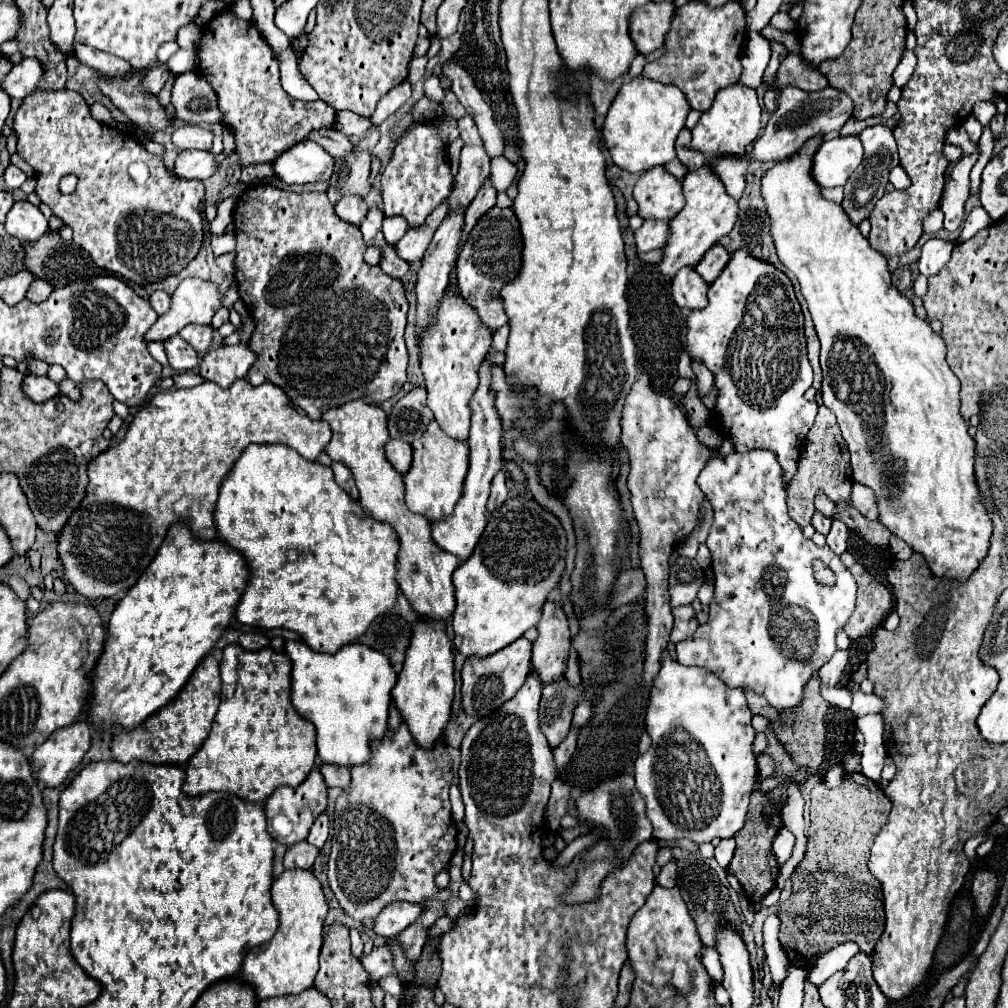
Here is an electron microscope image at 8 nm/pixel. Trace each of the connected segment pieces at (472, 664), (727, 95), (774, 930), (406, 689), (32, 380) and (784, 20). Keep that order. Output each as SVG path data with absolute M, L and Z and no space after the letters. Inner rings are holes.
M517 638L513 644L501 648L499 652L483 658L467 658L461 670L463 678L463 710L471 716L483 718L495 712L503 702L513 698L517 690L523 686L525 678L529 676L531 670L531 648L533 644L527 638Z
M737 82L729 88L721 88L709 112L703 112L697 126L691 130L693 132L691 148L701 150L707 156L707 162L721 154L745 154L747 146L751 146L759 136L759 128L761 128L761 106L757 94L753 88L747 88L741 82Z
M771 914L767 916L765 920L765 926L763 926L763 950L765 950L765 960L771 968L771 976L773 976L773 982L783 982L785 974L787 974L787 954L785 950L781 948L781 942L779 942L779 916L777 914Z
M421 620L415 626L403 670L391 694L393 694L395 708L399 710L403 722L409 726L409 732L413 740L417 740L417 746L421 746L421 750L431 750L433 740L439 740L445 734L445 728L451 718L453 696L455 696L453 648L441 624Z
M29 374L23 380L23 392L29 400L33 400L37 404L43 404L45 400L53 398L59 392L59 386L55 382L51 382L47 376Z
M777 12L777 14L771 18L769 26L773 26L773 28L779 30L795 30L795 22L789 18L787 12Z

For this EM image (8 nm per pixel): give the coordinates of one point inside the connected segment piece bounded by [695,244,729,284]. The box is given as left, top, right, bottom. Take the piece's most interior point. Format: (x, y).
(714, 261)

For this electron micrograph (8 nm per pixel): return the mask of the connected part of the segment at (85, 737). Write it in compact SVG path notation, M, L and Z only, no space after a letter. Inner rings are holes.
M75 722L59 728L49 740L35 748L31 764L37 780L45 786L59 786L75 770L91 748L91 728L87 722Z

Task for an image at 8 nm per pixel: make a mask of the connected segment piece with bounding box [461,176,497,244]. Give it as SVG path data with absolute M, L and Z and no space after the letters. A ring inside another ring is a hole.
M487 176L485 184L479 188L479 192L475 194L473 202L471 202L469 208L467 208L467 214L465 214L465 226L463 226L463 236L461 236L461 244L465 242L465 238L467 238L467 234L471 232L471 228L477 224L479 216L483 216L485 210L489 210L489 208L495 206L495 200L497 200L497 190L493 188L491 178Z

